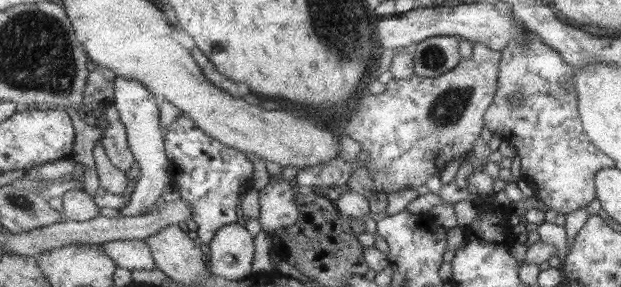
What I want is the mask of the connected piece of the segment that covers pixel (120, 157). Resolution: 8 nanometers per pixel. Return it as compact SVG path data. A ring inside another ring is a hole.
M114 105L107 106L104 110L104 117L108 126L102 132L100 143L108 161L116 168L125 172L133 163L133 156L127 147L127 136L124 125L119 120L119 114Z

